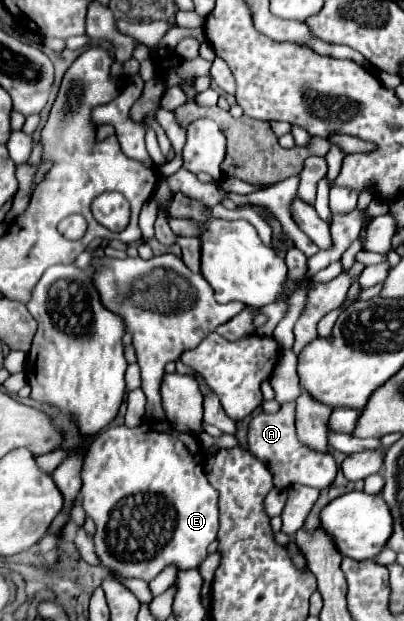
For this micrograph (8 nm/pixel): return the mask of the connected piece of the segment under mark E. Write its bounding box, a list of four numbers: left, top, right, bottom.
[83,420,219,582]

